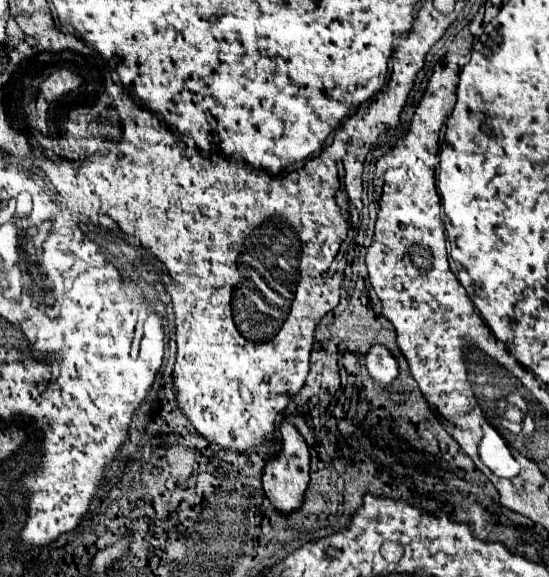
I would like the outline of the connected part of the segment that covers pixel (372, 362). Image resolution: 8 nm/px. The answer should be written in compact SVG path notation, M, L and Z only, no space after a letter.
M372 346L366 356L366 366L372 380L382 386L390 386L398 378L398 360L386 346Z

